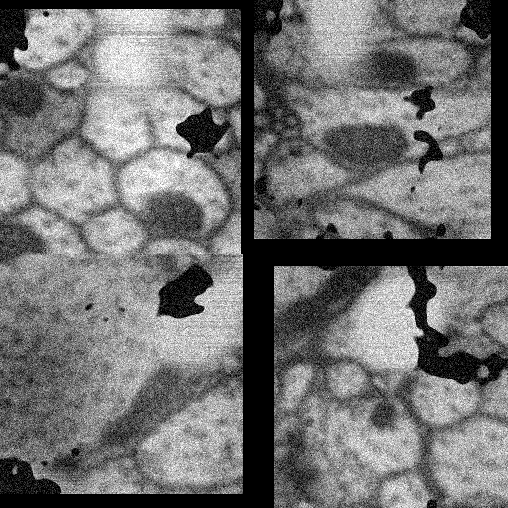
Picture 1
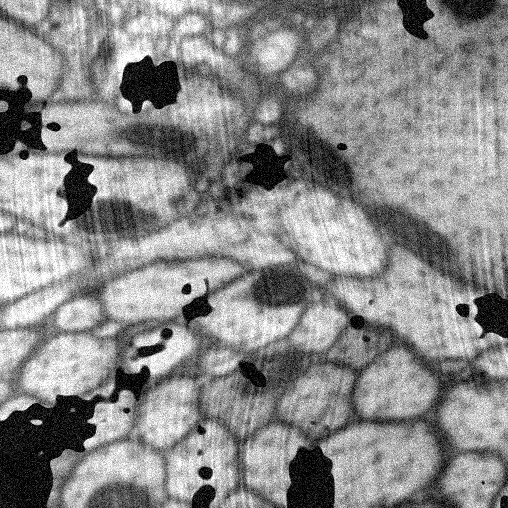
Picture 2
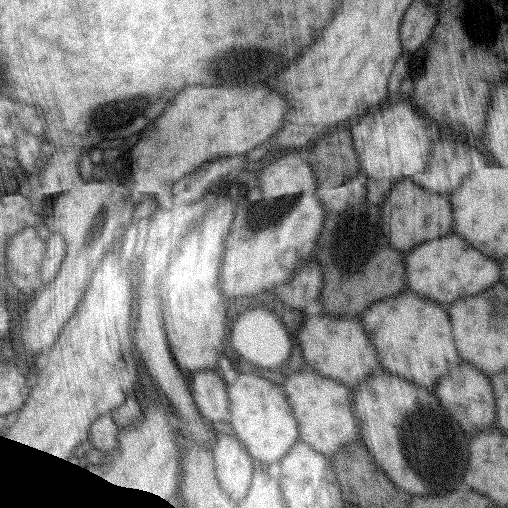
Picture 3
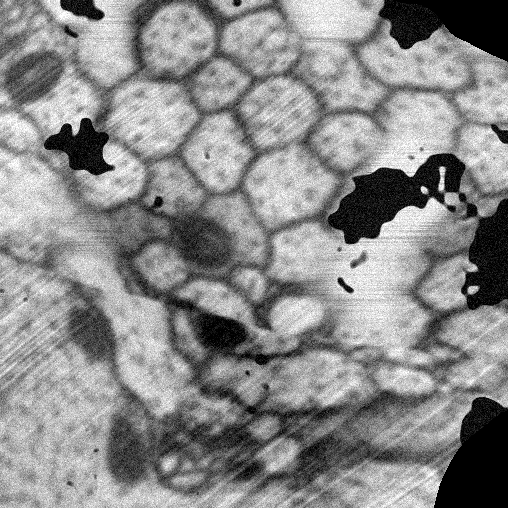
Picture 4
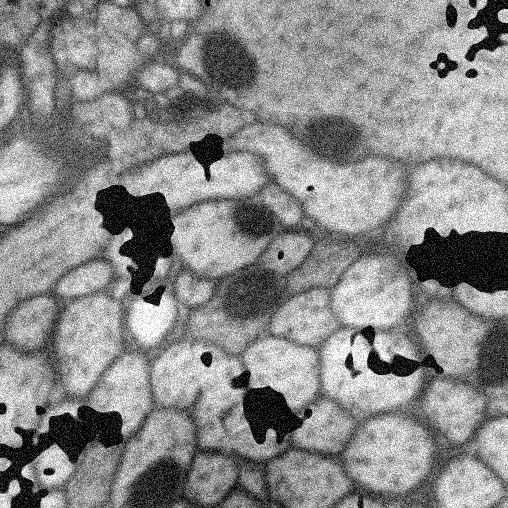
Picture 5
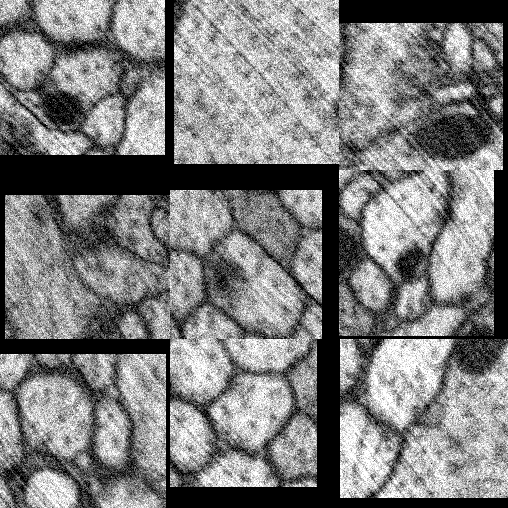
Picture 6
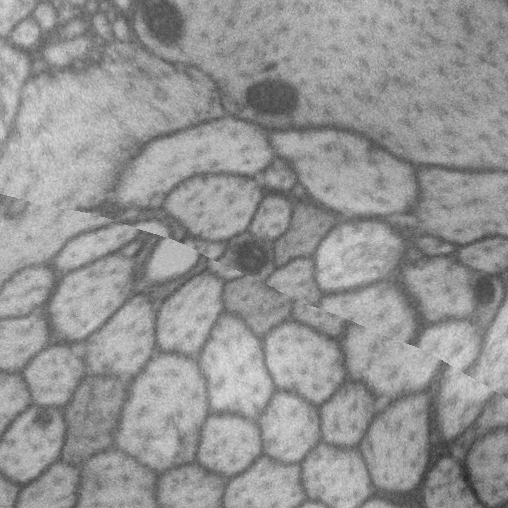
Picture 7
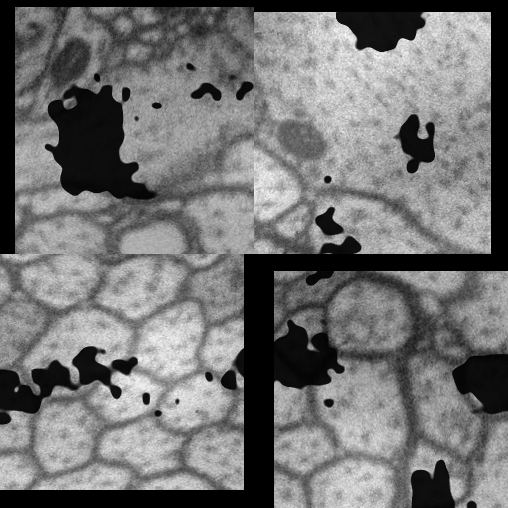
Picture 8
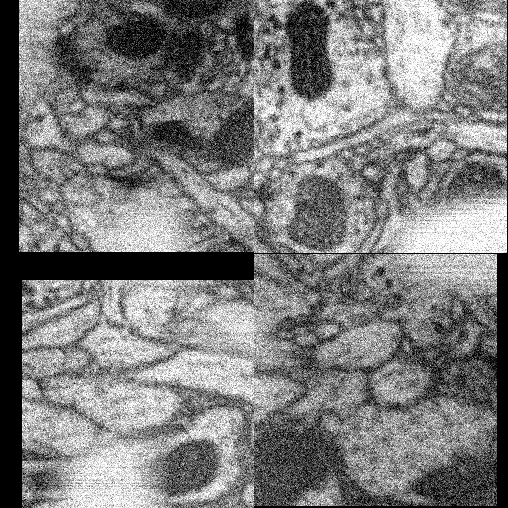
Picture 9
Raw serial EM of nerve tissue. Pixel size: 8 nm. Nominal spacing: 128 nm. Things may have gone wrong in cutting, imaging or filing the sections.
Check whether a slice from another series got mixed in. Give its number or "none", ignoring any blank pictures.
9

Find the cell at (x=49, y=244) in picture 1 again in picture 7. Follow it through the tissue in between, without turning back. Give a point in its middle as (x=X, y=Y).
(x=291, y=425)

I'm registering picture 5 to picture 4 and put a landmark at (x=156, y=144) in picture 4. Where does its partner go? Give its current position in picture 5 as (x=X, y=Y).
(x=335, y=351)

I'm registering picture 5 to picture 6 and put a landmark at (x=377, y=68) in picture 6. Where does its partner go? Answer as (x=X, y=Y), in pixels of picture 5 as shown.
(x=186, y=126)

